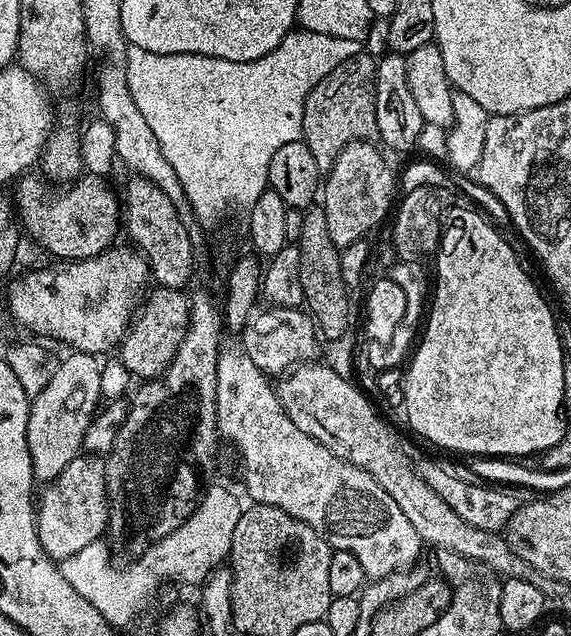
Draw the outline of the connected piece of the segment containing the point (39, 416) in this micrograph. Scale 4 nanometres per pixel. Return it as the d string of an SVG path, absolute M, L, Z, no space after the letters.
M73 351L71 355L69 360L61 359L57 363L54 378L50 378L46 390L31 397L28 405L26 442L30 446L32 469L40 482L56 480L68 463L81 455L86 426L90 426L102 404L101 361L87 352Z

